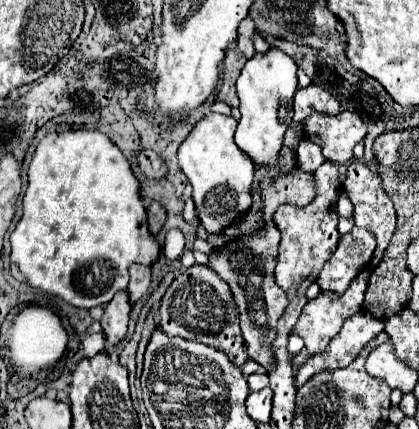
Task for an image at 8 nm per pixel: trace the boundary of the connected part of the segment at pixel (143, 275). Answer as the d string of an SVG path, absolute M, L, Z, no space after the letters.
M132 264L130 266L130 284L128 284L128 294L130 302L136 302L140 296L146 294L150 284L150 268L142 264Z

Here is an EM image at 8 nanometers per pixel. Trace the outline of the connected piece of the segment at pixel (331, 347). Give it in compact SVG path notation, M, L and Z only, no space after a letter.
M358 312L348 318L340 330L340 334L328 344L326 352L314 354L306 360L296 376L296 388L300 388L310 376L322 370L336 370L352 364L358 352L364 348L368 340L384 330L384 320L372 318L368 312Z

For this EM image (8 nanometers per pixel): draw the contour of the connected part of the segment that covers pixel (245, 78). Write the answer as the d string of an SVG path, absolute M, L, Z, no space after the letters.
M268 48L264 54L256 52L252 60L244 64L236 88L242 114L236 128L236 144L252 158L254 164L276 164L284 132L292 122L292 100L298 90L296 62L278 48Z

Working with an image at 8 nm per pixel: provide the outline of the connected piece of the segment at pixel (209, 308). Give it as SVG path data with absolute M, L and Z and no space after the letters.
M194 264L170 284L162 298L160 318L160 328L168 336L180 336L186 340L196 340L214 346L216 350L226 352L234 366L242 366L248 360L244 338L238 326L238 308L234 304L232 292L228 284L208 266Z

